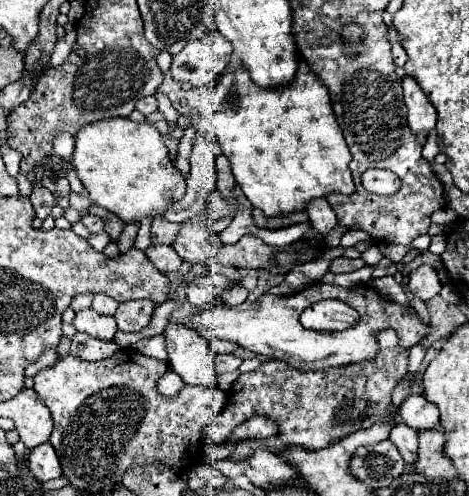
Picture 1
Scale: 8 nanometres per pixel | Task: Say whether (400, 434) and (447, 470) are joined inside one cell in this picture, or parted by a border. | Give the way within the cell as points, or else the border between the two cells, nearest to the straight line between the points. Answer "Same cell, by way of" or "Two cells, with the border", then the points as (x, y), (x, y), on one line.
Two cells, with the border (410, 468), (416, 463), (417, 452), (419, 448), (418, 434), (420, 432)

